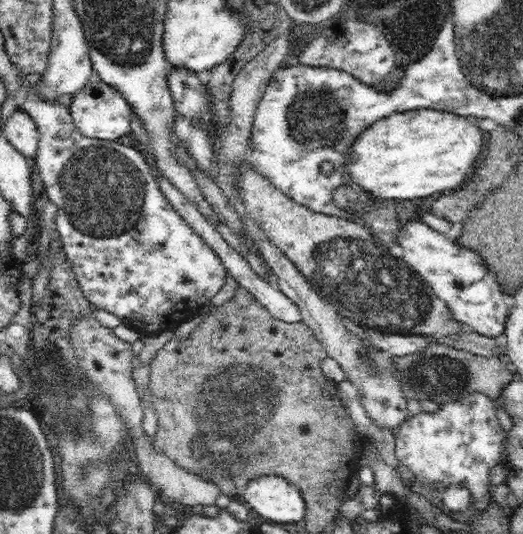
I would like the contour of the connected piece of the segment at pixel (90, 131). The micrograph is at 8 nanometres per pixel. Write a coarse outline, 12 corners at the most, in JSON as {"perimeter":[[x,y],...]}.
{"perimeter":[[87,82],[72,97],[81,135],[131,133],[131,106],[112,85]]}

